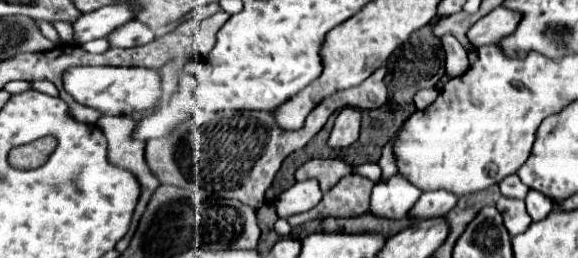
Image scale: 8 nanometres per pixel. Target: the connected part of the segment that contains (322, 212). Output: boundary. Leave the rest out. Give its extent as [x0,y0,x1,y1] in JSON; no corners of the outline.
[288,174,374,226]

